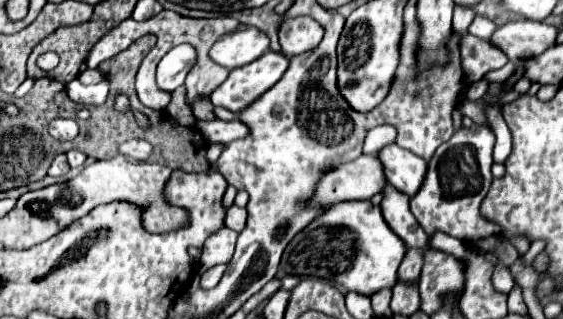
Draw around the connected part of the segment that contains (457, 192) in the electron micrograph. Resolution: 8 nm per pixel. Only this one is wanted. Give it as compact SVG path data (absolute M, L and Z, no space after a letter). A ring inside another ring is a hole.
M475 123L471 129L463 127L455 131L455 135L435 151L433 159L429 161L427 177L419 193L411 199L411 213L429 235L433 235L435 231L445 231L457 239L475 241L479 237L499 233L499 227L479 213L479 203L493 181L493 143L495 135L491 127Z

